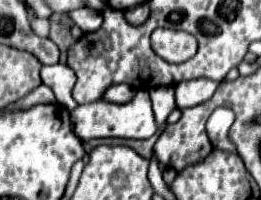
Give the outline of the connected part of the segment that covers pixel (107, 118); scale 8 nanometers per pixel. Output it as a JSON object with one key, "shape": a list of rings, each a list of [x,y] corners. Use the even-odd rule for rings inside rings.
{"shape":[[[138,90],[135,98],[127,104],[113,104],[98,100],[91,104],[79,105],[77,110],[71,112],[71,122],[75,134],[83,141],[95,138],[137,138],[145,140],[157,132],[155,116],[148,90]]]}

